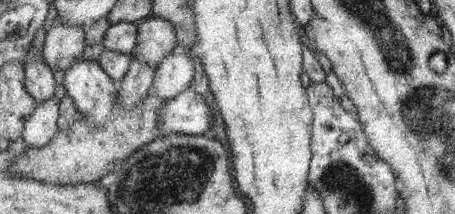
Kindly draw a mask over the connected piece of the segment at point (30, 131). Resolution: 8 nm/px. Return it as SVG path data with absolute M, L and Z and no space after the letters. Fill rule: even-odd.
M55 97L38 103L24 124L22 139L26 147L44 148L57 136L60 101Z

